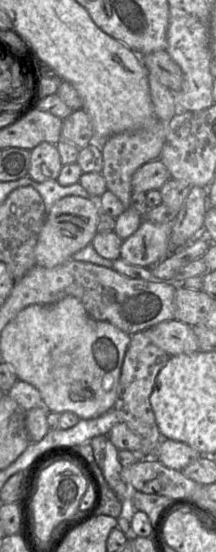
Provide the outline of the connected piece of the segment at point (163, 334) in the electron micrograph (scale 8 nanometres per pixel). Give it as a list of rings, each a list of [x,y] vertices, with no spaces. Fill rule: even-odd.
[[[178,320],[164,321],[144,331],[152,343],[169,356],[200,351],[192,327]]]

